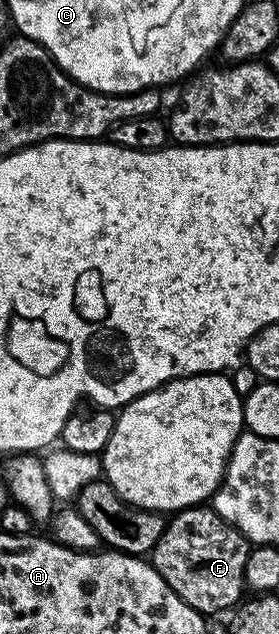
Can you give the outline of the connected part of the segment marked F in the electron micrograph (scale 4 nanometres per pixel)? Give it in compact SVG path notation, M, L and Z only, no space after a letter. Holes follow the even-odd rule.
M200 508L197 510L175 511L167 519L164 535L158 540L158 544L154 544L150 561L152 567L162 576L162 580L166 580L166 584L170 584L170 588L174 588L174 592L182 601L190 604L190 608L194 608L200 614L211 616L211 614L220 614L223 610L229 609L228 611L231 611L241 601L242 595L240 593L245 593L246 590L244 573L246 572L246 560L248 559L250 543L225 518L220 517L215 512L205 510ZM196 518L200 522L204 522L204 535L197 542Z

